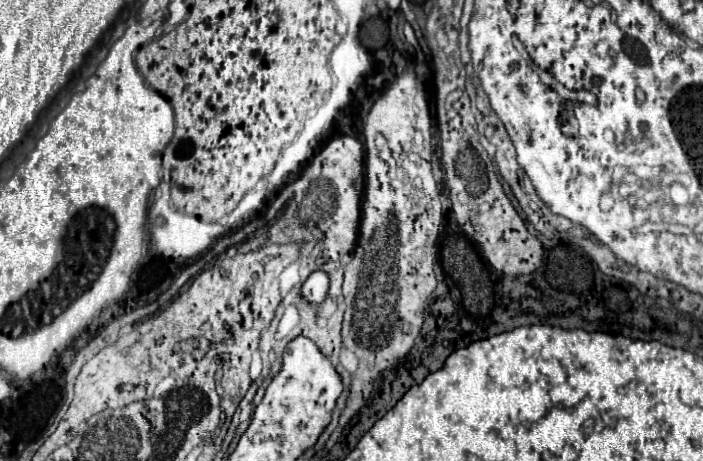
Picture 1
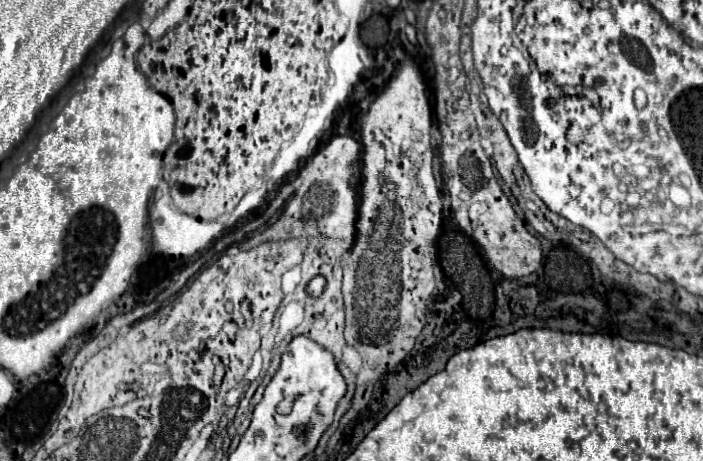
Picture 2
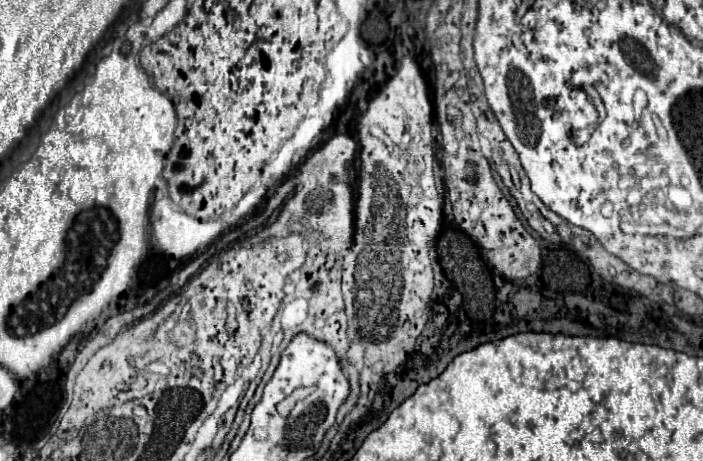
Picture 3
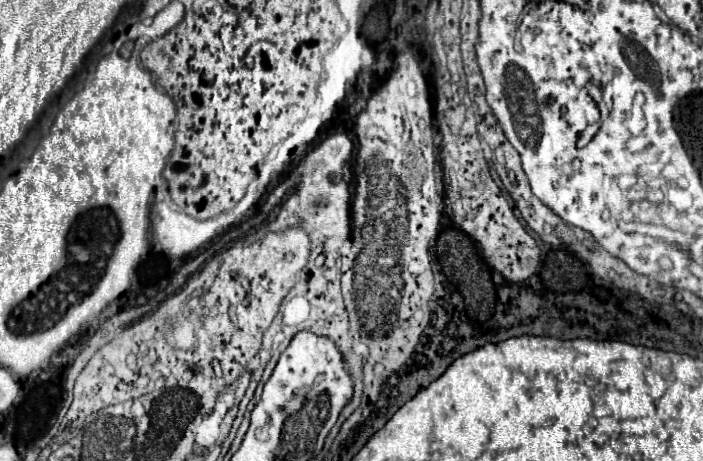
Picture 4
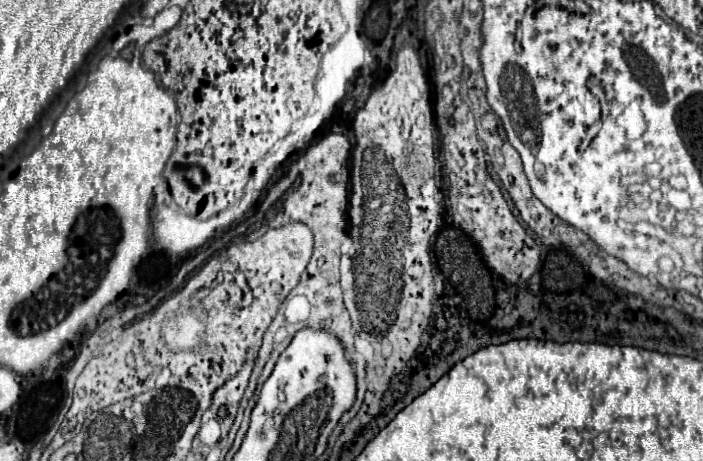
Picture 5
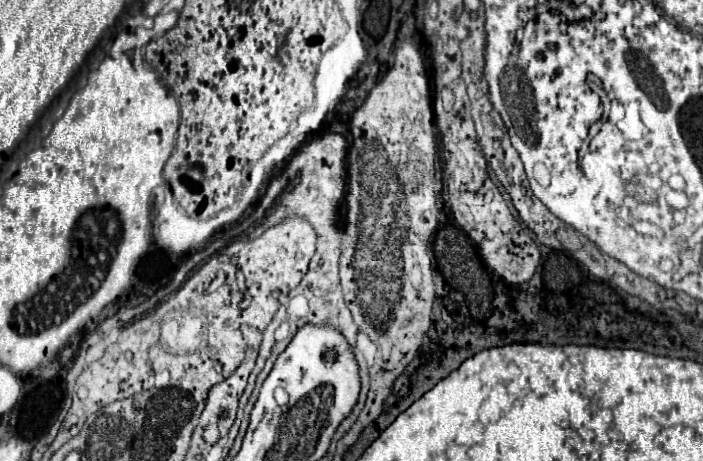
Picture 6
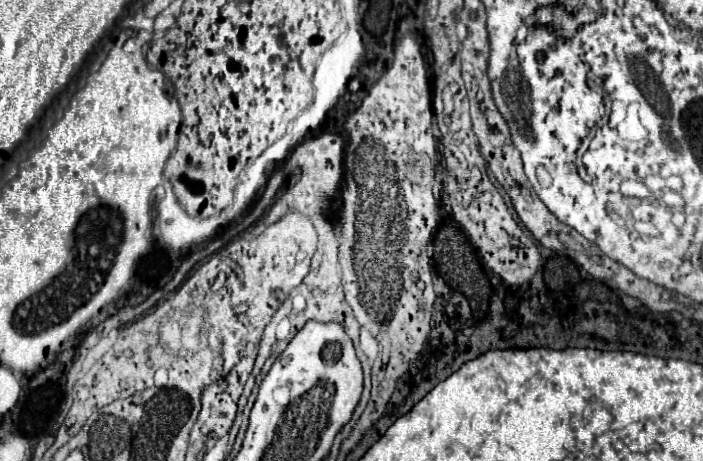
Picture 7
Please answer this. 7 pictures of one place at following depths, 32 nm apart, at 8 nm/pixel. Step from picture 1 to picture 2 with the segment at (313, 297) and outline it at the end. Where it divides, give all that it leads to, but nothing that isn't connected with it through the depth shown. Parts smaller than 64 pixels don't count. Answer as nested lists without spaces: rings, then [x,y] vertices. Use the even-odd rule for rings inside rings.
[[[318,274],[318,276],[314,276],[306,287],[307,293],[315,298],[320,297],[326,284],[325,280],[326,278],[324,278],[324,276],[320,276],[320,274]]]

